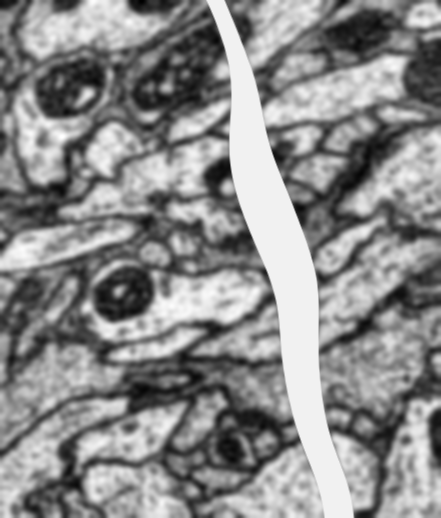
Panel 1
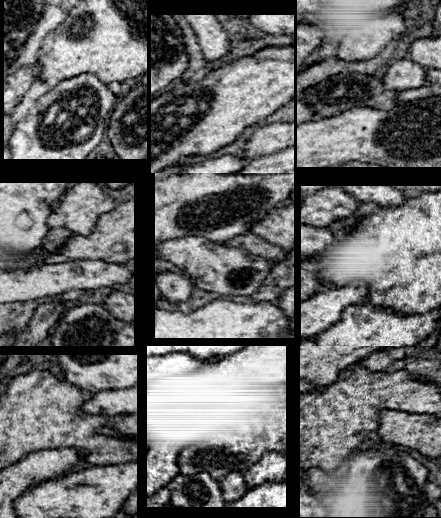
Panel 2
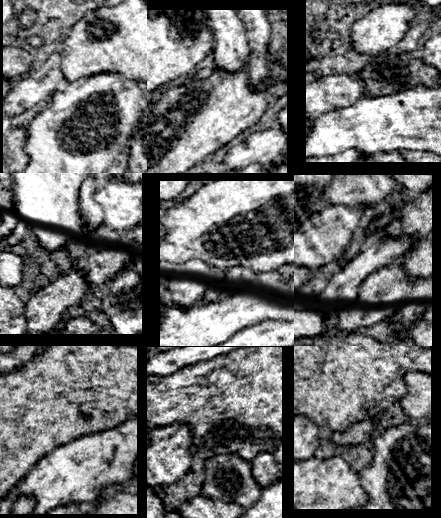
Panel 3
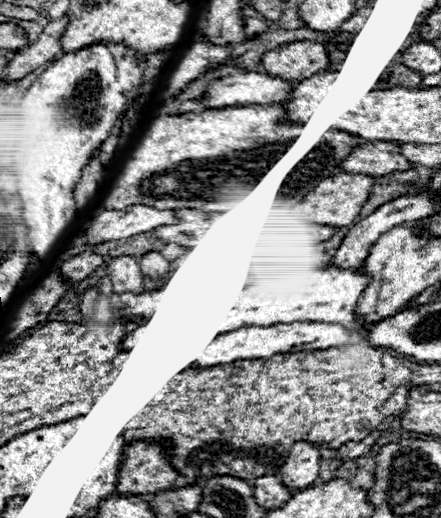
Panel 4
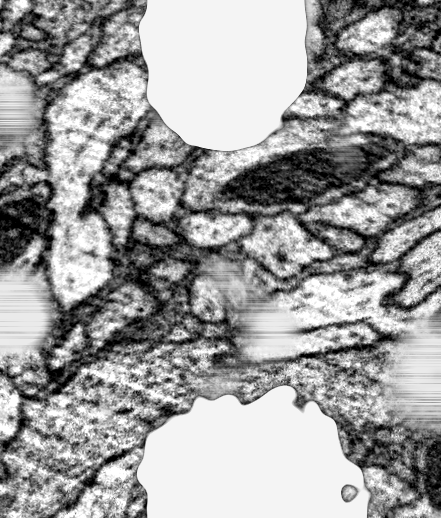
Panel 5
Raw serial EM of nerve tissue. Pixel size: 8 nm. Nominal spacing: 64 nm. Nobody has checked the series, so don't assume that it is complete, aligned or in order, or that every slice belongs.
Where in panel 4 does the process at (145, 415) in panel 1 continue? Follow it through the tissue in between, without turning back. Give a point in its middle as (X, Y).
(42, 461)

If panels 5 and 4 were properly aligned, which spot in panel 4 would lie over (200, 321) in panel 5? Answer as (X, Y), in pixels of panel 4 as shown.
(119, 300)

